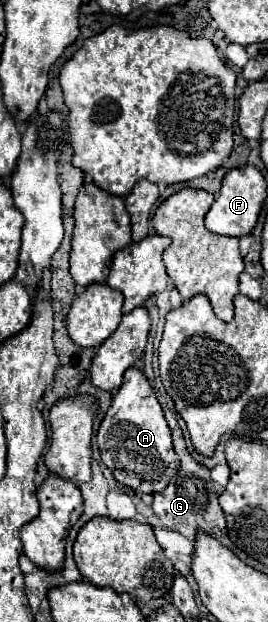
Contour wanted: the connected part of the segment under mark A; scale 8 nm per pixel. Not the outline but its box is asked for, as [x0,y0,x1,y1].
[97,367,179,493]

